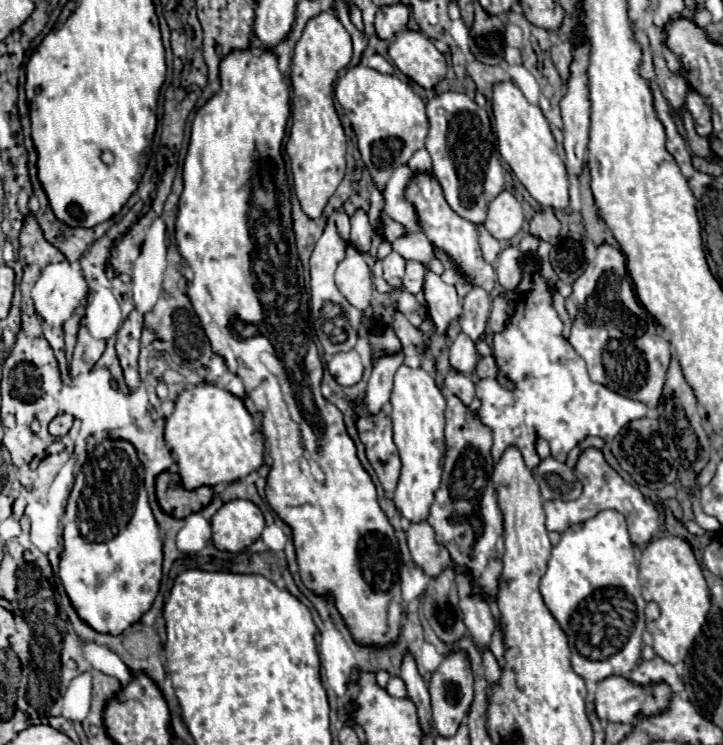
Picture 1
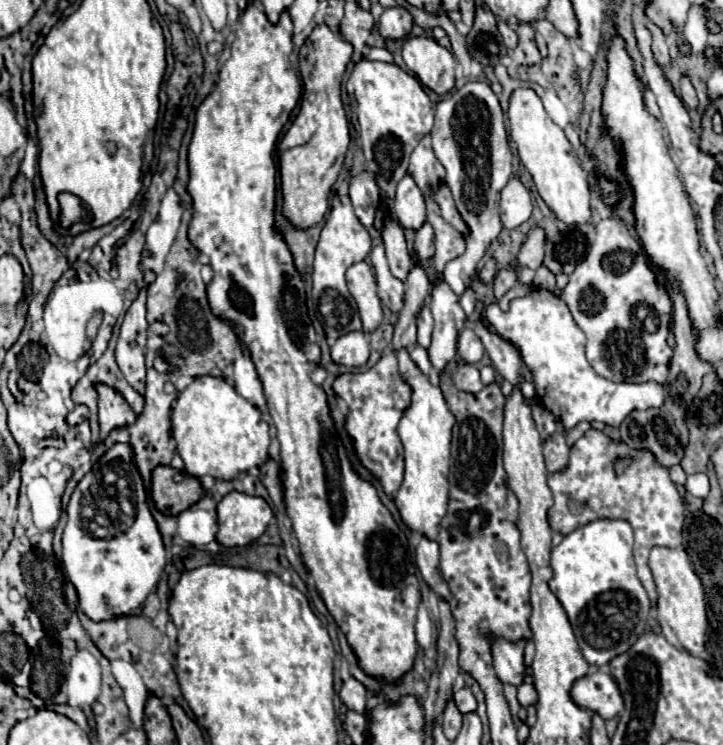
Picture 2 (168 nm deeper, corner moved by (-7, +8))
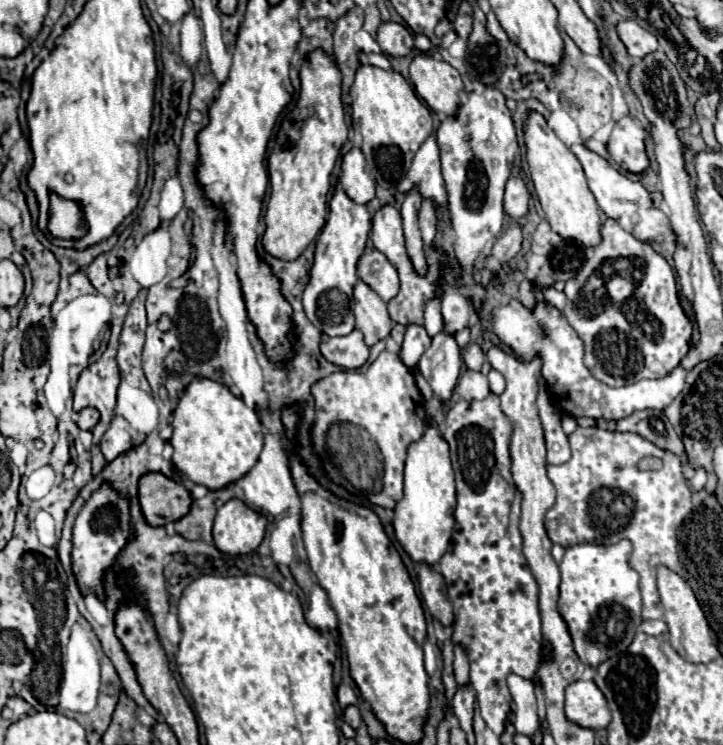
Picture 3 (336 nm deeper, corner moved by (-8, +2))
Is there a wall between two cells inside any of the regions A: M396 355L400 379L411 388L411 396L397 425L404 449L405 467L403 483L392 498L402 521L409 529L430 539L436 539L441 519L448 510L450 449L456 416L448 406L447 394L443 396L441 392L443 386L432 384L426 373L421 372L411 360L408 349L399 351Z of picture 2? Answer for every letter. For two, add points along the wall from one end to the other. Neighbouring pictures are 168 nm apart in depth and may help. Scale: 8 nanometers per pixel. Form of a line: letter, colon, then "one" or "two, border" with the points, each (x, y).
A: one

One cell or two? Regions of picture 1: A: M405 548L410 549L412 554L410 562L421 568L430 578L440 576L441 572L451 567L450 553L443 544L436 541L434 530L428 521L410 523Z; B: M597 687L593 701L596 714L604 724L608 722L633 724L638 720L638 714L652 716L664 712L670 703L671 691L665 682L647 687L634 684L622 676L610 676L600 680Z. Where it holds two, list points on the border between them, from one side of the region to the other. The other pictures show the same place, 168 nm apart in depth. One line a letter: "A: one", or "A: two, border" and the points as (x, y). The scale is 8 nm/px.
A: one
B: one

